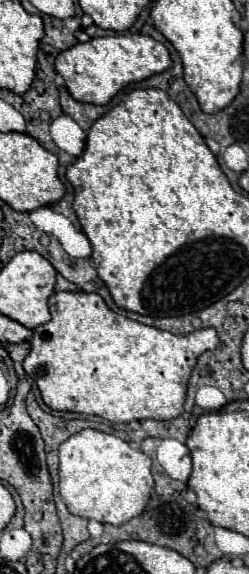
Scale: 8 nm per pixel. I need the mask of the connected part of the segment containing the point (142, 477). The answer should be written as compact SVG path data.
M86 428L72 434L60 444L60 496L72 514L92 518L102 524L120 526L142 514L146 508L154 478L150 474L150 458L130 448L128 442L114 434Z

